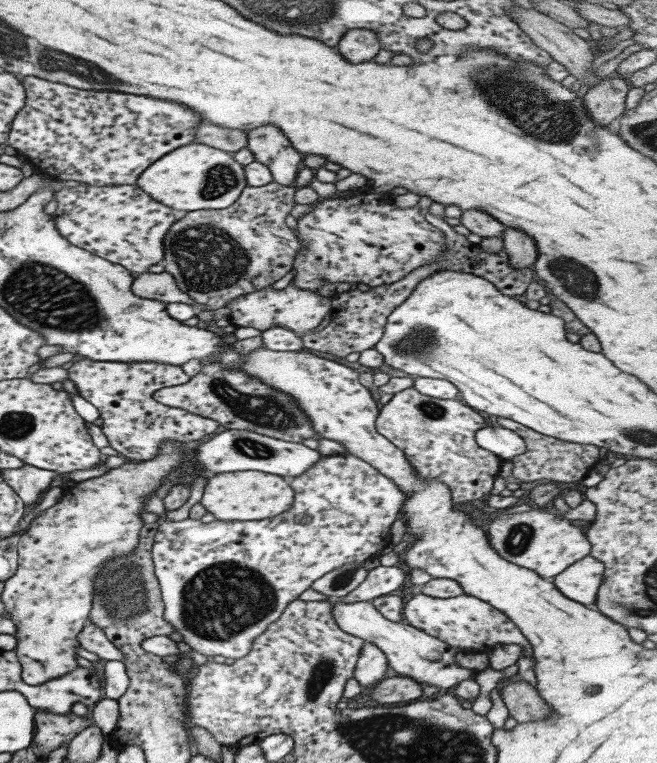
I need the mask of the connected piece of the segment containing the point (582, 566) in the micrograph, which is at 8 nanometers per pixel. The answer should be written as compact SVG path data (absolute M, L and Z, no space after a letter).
M588 555L574 562L551 581L566 598L594 607L604 570L604 563Z

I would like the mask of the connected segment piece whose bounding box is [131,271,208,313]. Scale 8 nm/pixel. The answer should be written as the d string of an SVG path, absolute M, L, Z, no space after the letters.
M146 271L133 279L131 291L140 298L158 299L165 303L183 302L196 309L196 312L208 310L207 305L197 303L188 294L182 292L170 273L150 273Z

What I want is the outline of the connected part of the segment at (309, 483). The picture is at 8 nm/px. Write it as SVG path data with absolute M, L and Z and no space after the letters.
M335 454L322 456L318 459L306 473L296 478L290 478L289 483L294 489L295 496L293 505L286 512L274 516L274 518L255 520L255 521L223 521L216 519L215 521L204 523L198 519L182 519L182 521L168 521L167 510L164 508L163 500L156 495L148 497L144 501L144 510L146 512L154 512L160 516L155 524L158 524L158 531L154 537L154 545L152 545L152 556L154 572L159 580L161 595L165 605L164 620L170 622L174 626L176 632L182 634L184 642L189 644L192 649L200 654L204 654L208 658L220 659L232 658L237 661L238 658L246 657L246 654L252 650L252 642L266 630L266 627L272 622L276 622L284 610L290 605L290 602L298 599L298 596L305 590L308 590L315 580L324 576L324 574L348 563L359 562L364 563L365 560L378 556L380 548L384 548L390 544L391 526L396 522L400 507L406 499L406 494L400 490L400 486L396 486L386 476L383 476L367 464L352 456L352 454Z

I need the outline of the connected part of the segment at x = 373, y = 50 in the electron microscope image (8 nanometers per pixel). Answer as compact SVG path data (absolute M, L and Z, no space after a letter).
M368 28L350 29L338 44L338 50L348 62L368 62L380 52L382 44L374 30Z

